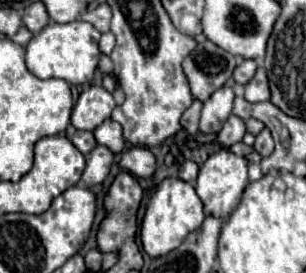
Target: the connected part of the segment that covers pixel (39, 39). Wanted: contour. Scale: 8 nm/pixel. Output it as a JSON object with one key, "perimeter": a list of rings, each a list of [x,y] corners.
{"perimeter":[[[72,21],[66,25],[50,23],[38,35],[34,35],[26,45],[26,67],[38,79],[58,77],[70,85],[90,83],[94,79],[94,71],[102,55],[98,49],[98,39],[100,33],[90,23],[84,21]]]}

